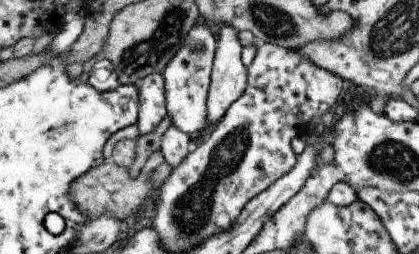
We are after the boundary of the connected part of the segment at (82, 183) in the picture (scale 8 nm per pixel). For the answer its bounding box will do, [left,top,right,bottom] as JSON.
[71,150,165,222]

